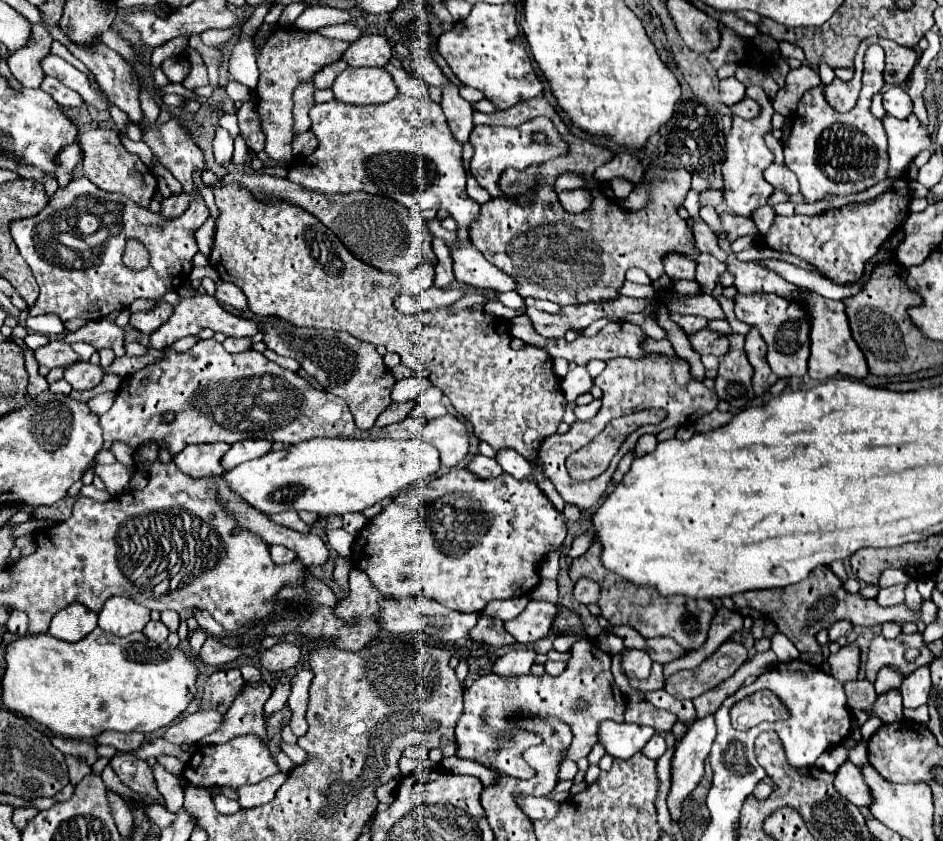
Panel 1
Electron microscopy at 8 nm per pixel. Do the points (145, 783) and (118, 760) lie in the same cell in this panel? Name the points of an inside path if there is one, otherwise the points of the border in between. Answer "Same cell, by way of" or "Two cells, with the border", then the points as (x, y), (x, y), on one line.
Same cell, by way of (140, 766)

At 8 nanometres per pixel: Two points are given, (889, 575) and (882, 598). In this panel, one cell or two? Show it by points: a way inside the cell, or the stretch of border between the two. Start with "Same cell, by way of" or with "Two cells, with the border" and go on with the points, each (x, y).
Two cells, with the border (880, 588), (886, 589), (892, 587), (893, 585), (906, 584)

